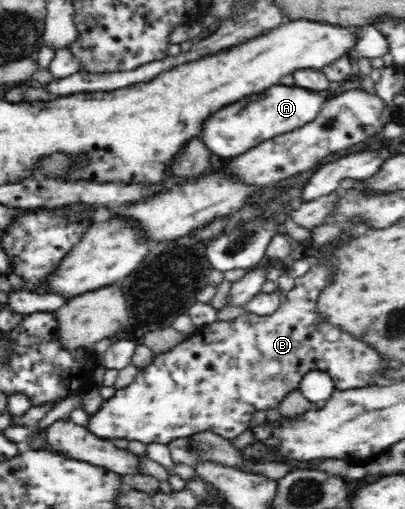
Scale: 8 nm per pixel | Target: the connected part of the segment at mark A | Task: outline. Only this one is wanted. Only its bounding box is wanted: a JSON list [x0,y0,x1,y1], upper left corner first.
[202,85,332,158]

